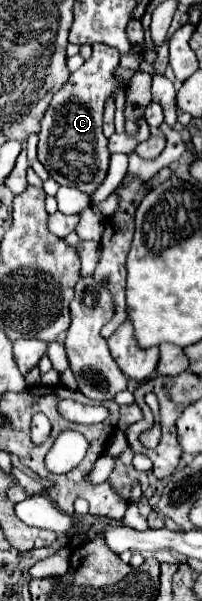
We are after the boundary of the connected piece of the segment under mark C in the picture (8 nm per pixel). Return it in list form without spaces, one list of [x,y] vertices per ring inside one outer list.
[[[95,44],[93,56],[71,74],[65,88],[61,88],[41,120],[39,132],[39,162],[47,168],[51,178],[59,186],[71,186],[87,196],[91,196],[99,184],[105,180],[109,170],[109,148],[107,138],[103,136],[103,106],[109,96],[115,98],[115,128],[119,128],[119,116],[125,102],[125,92],[121,80],[115,78],[119,66],[119,50],[107,44]]]

